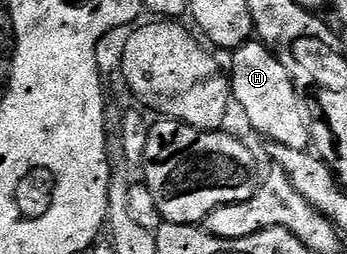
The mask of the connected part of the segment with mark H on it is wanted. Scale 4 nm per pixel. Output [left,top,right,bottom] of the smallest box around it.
[229,42,311,150]

